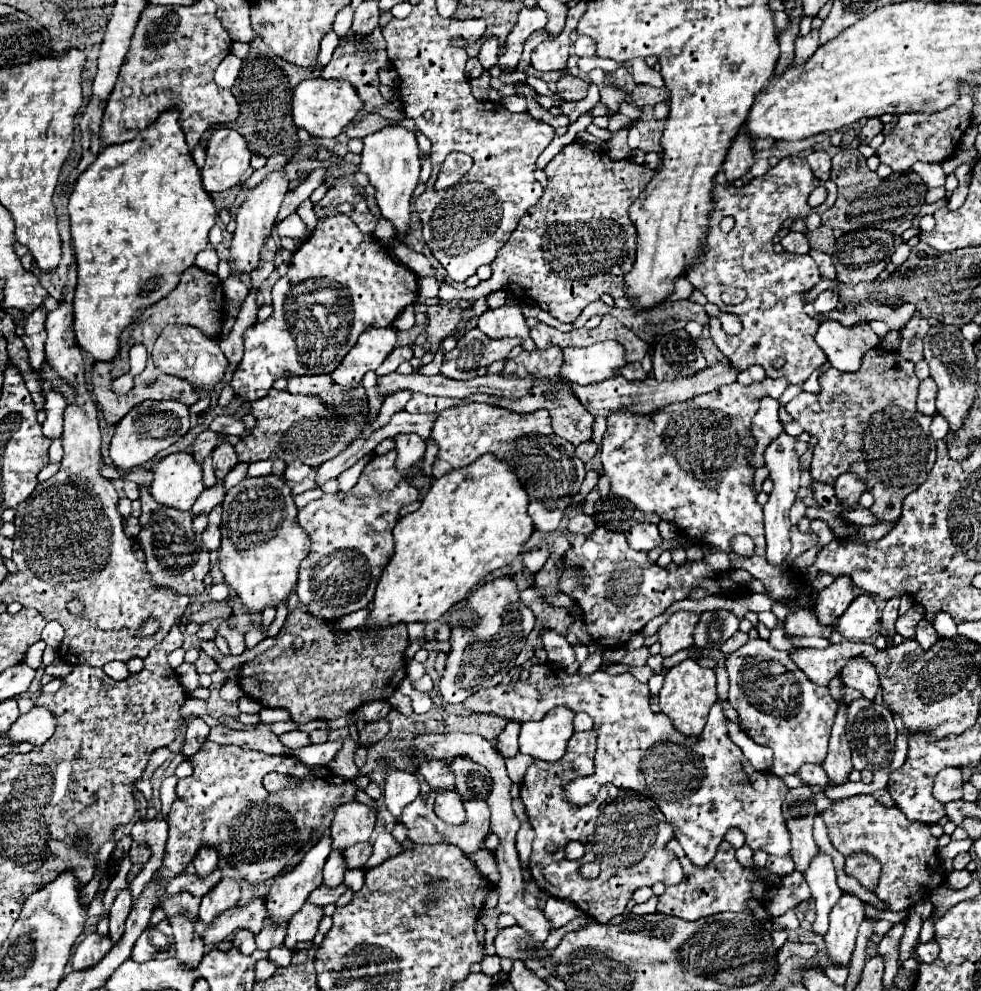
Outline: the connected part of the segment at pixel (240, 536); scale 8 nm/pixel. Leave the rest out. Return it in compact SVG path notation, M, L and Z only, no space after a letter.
M275 475L243 479L239 485L227 491L223 499L223 521L221 521L221 547L219 547L219 565L225 577L225 583L241 599L249 615L261 615L265 607L277 607L285 601L297 585L299 563L309 553L309 537L297 525L297 507L291 497L291 489L285 479Z

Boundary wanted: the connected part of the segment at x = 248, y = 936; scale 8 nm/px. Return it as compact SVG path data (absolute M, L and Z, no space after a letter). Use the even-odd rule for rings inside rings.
M237 931L237 935L233 937L233 945L241 951L241 955L251 955L257 947L255 947L255 937L251 931Z

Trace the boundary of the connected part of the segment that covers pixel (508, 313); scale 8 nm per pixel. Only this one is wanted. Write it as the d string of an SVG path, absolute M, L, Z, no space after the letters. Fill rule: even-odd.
M517 303L501 305L497 309L487 309L477 319L477 327L491 339L499 339L499 337L525 339L525 337L529 337L529 325Z

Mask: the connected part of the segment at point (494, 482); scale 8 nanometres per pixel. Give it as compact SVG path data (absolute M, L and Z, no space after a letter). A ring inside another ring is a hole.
M483 455L469 467L453 469L441 479L435 479L421 501L421 507L401 517L393 529L395 553L385 565L379 579L373 603L363 629L385 629L397 623L433 623L449 607L463 601L467 593L479 585L491 571L509 565L533 533L533 521L527 515L527 493L507 463L497 463L493 455Z

